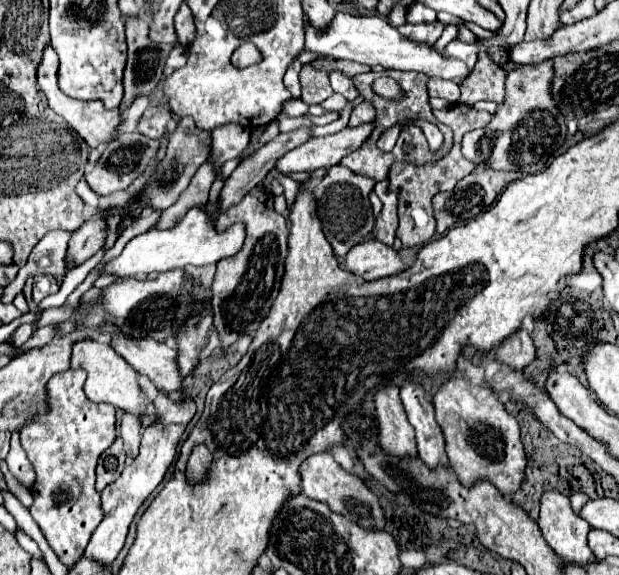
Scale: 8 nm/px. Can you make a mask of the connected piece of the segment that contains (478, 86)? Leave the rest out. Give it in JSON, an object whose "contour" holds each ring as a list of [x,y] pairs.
{"contour":[[[481,46],[479,60],[475,64],[477,74],[469,78],[469,82],[461,84],[461,98],[459,104],[475,104],[479,100],[495,100],[497,104],[505,98],[505,72],[497,66]]]}

